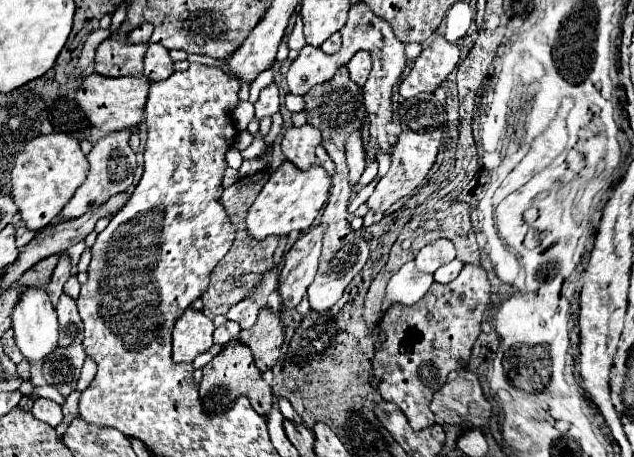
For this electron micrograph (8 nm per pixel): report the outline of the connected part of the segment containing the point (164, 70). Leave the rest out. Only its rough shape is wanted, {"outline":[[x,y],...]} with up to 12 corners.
{"outline":[[149,43],[145,77],[163,81],[173,73],[169,51]]}

